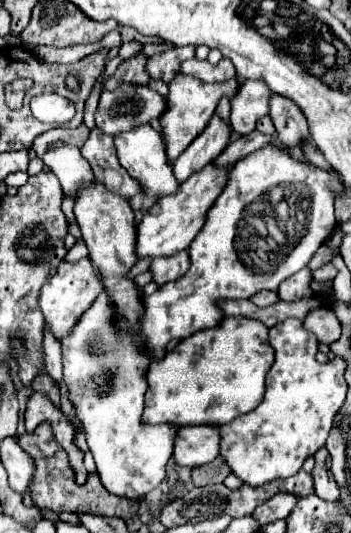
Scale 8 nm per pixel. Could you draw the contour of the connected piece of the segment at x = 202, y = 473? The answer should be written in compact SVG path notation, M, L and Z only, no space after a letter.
M219 456L213 462L205 466L193 468L193 484L195 486L207 486L207 484L217 484L223 482L229 476L229 466L225 466L225 460Z

